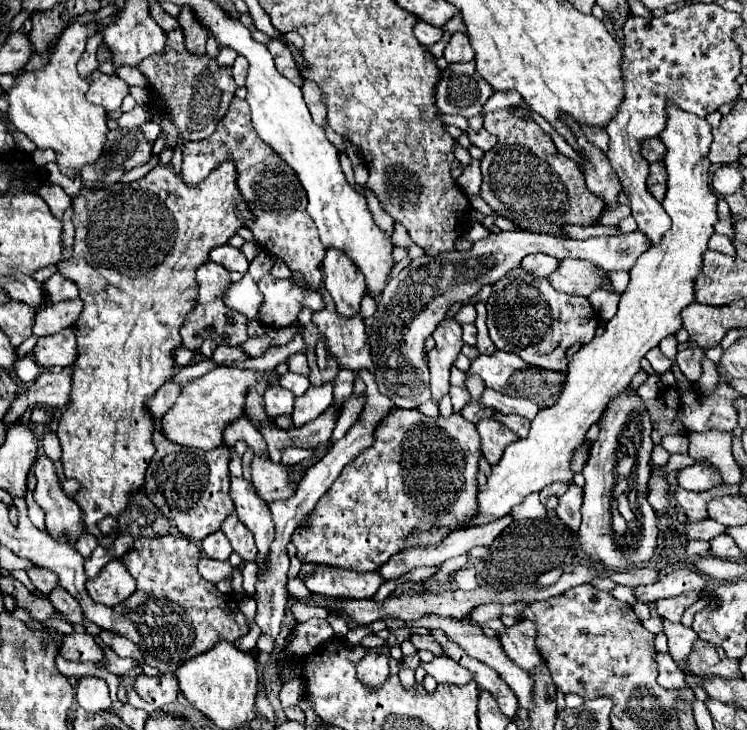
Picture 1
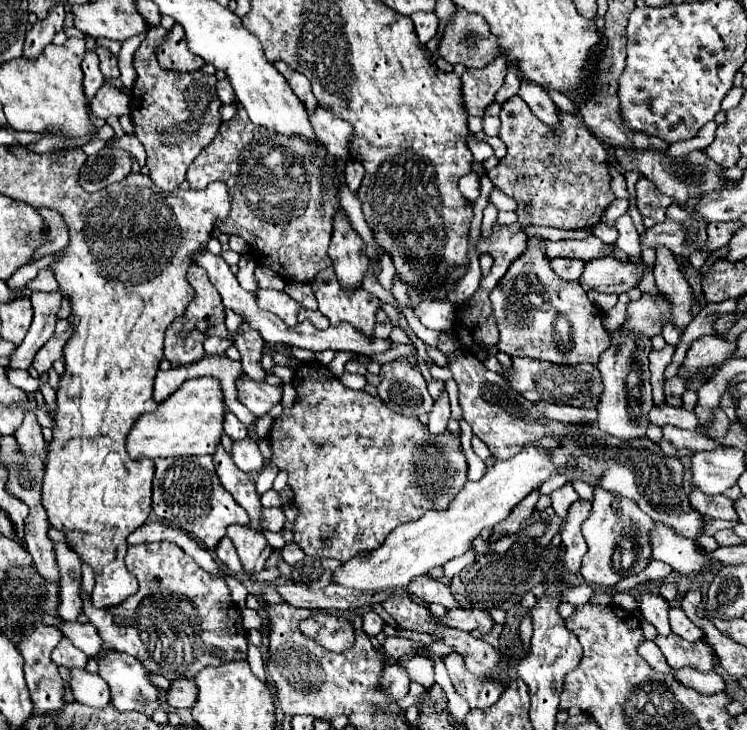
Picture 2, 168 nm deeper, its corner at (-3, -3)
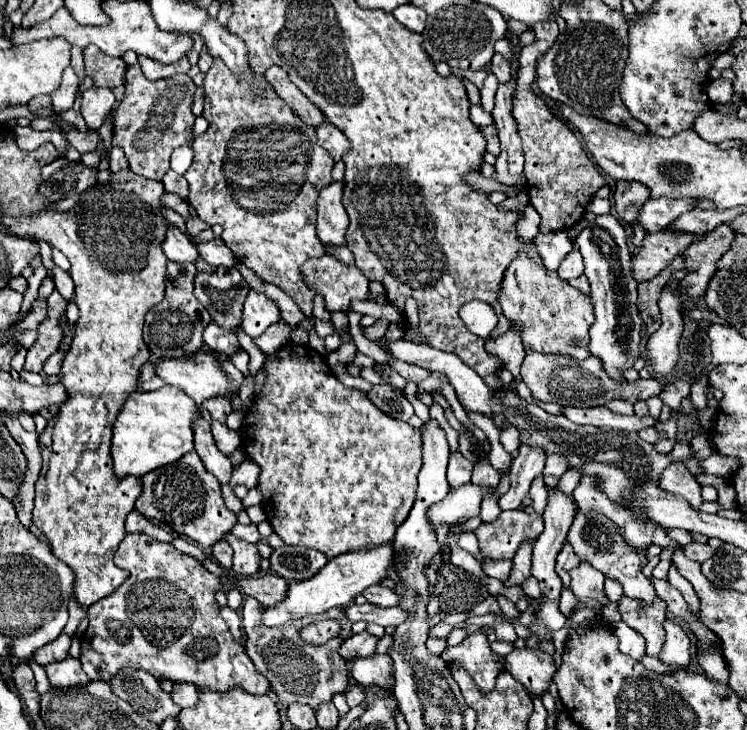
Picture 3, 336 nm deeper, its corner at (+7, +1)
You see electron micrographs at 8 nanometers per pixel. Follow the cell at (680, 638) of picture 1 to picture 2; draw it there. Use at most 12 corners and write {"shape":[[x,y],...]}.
{"shape":[[643,593],[639,611],[659,635],[671,633],[669,603],[657,593]]}

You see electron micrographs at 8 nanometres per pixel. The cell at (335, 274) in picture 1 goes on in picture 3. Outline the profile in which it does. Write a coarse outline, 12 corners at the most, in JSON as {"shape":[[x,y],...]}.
{"shape":[[341,181],[317,197],[317,237],[345,245],[349,217]]}

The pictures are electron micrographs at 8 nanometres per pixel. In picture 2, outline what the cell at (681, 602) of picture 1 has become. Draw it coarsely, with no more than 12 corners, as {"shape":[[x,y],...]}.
{"shape":[[681,607],[669,609],[673,633],[697,641],[703,631]]}

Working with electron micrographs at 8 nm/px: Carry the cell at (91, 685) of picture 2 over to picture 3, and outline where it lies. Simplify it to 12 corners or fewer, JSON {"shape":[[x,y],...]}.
{"shape":[[67,655],[49,663],[45,673],[53,687],[89,683],[79,659]]}

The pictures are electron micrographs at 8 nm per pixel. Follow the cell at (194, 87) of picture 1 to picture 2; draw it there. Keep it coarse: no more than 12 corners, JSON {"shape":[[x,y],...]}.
{"shape":[[151,27],[131,119],[151,181],[173,191],[221,127],[217,77],[167,71]]}

